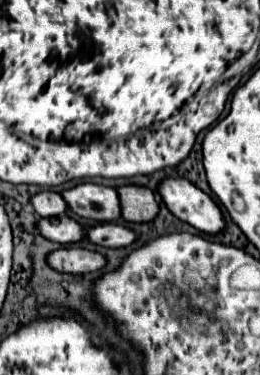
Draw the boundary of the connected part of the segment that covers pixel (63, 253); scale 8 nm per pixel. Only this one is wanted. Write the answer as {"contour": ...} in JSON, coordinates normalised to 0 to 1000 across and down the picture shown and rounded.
{"contour":[[[235,659],[188,675],[181,696],[188,712],[219,717],[227,728],[350,728],[404,707],[396,680],[304,659]]]}

